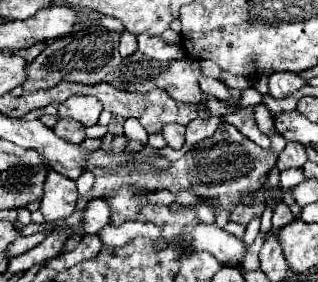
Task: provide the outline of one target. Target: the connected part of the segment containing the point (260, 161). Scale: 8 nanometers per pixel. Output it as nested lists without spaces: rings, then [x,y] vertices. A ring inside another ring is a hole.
[[[221,123],[213,137],[193,145],[181,159],[171,161],[167,169],[151,169],[147,165],[143,169],[123,167],[119,171],[111,170],[101,177],[95,177],[95,185],[91,189],[93,199],[103,199],[107,191],[117,191],[123,185],[143,187],[147,191],[167,189],[173,195],[179,195],[181,191],[189,191],[207,201],[207,205],[215,213],[217,225],[223,227],[229,221],[229,207],[241,205],[249,193],[255,193],[267,181],[267,173],[275,165],[275,159],[283,151],[285,143],[287,141],[275,131],[271,149],[261,149],[245,135],[241,135],[233,125]],[[225,177],[237,177],[237,179],[225,179]]]

